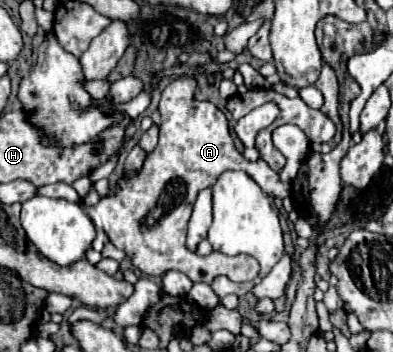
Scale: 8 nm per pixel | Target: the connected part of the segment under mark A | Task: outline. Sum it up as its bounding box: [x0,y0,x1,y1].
[88,79,290,283]

